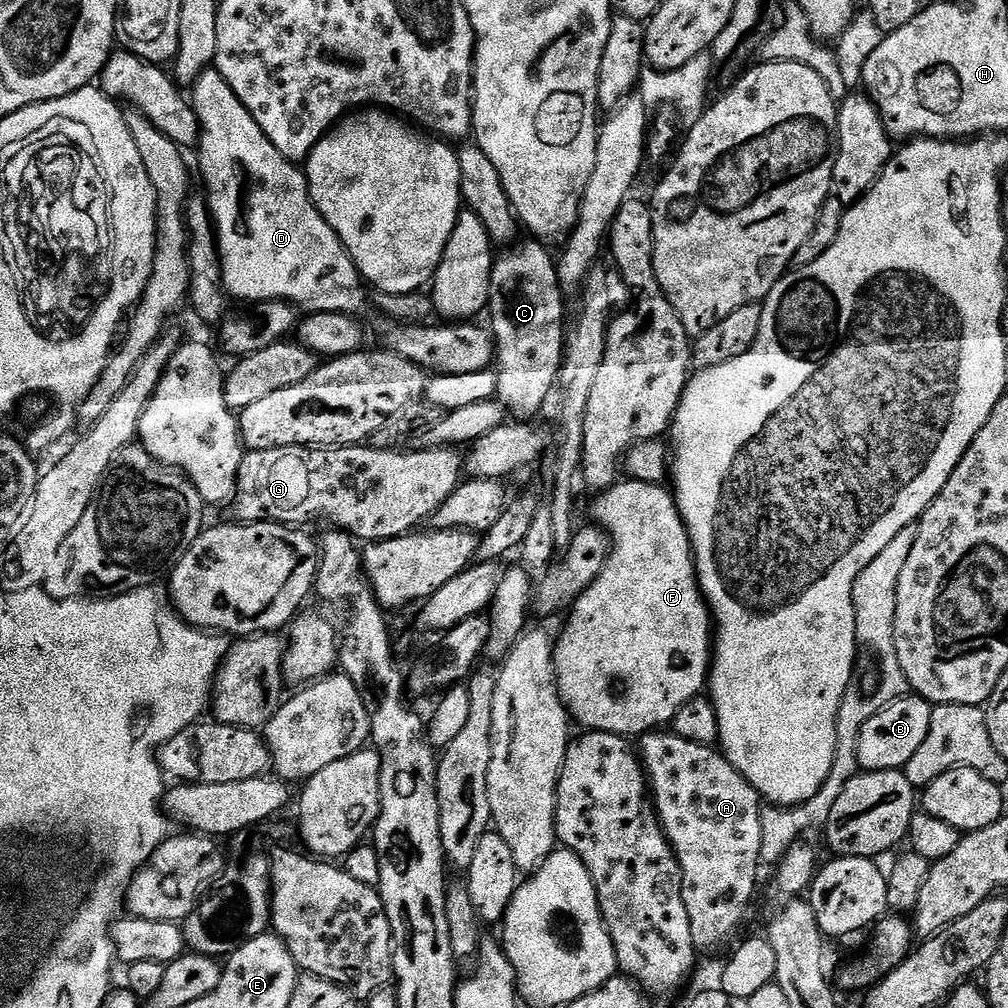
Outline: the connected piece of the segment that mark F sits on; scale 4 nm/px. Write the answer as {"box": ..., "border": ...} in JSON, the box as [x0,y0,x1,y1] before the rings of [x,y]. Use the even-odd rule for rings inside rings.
{"box":[552,478,714,738],"border":[[[624,478],[613,484],[611,488],[605,488],[596,500],[597,501],[592,506],[592,516],[596,519],[593,521],[608,533],[608,539],[612,542],[612,552],[608,556],[608,561],[602,570],[602,574],[581,596],[576,597],[574,603],[571,605],[571,608],[573,608],[572,613],[568,616],[568,625],[561,630],[560,640],[558,636],[558,639],[555,641],[552,657],[556,663],[556,684],[560,687],[560,697],[562,698],[565,708],[568,709],[569,717],[571,717],[575,723],[577,720],[582,726],[581,729],[591,730],[593,732],[609,732],[610,734],[618,734],[625,738],[639,738],[653,730],[659,729],[661,726],[671,725],[674,714],[678,714],[678,710],[682,710],[682,706],[686,706],[686,702],[690,702],[690,698],[701,695],[701,693],[705,691],[706,685],[710,680],[710,665],[712,663],[712,650],[714,647],[714,621],[711,612],[708,610],[708,601],[705,600],[704,595],[700,593],[700,583],[696,580],[696,562],[692,558],[692,543],[688,537],[688,531],[684,525],[684,520],[681,518],[680,511],[676,505],[675,495],[673,495],[667,487],[651,484],[650,482],[638,482],[637,480]]]}

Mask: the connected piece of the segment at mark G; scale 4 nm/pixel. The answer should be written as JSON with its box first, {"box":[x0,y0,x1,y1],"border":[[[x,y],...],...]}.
{"box":[230,446,464,542],"border":[[[304,446],[299,448],[275,448],[274,450],[262,450],[261,452],[249,452],[245,451],[244,457],[242,458],[242,466],[238,470],[238,478],[236,479],[236,495],[232,497],[230,501],[230,509],[232,508],[231,519],[233,521],[242,524],[258,524],[261,522],[275,522],[277,524],[286,524],[289,526],[304,526],[307,520],[316,520],[321,516],[324,520],[333,520],[337,529],[343,530],[348,533],[349,536],[355,538],[360,542],[375,542],[377,540],[389,540],[395,536],[406,536],[409,532],[419,529],[420,524],[423,522],[431,521],[432,516],[442,506],[442,502],[446,502],[446,498],[450,498],[450,494],[454,494],[454,490],[462,483],[462,473],[464,472],[464,461],[461,453],[456,448],[422,448],[419,450],[411,450],[412,452],[400,452],[404,450],[397,450],[396,448],[374,448],[371,446]]]}

